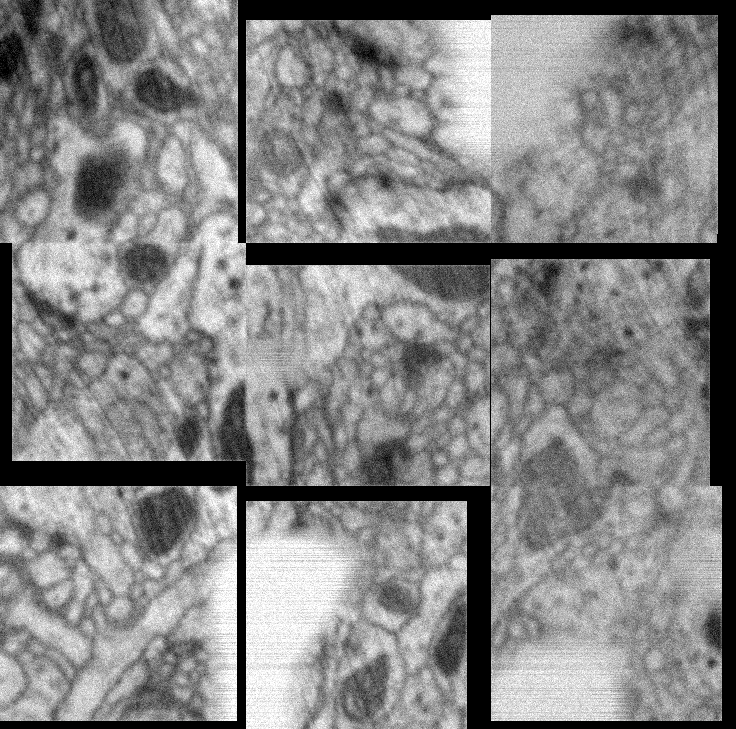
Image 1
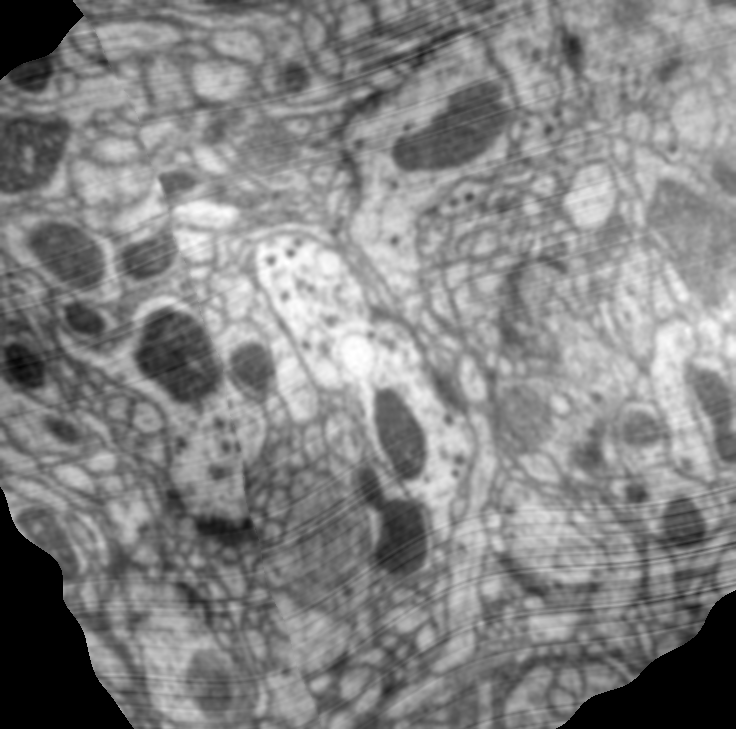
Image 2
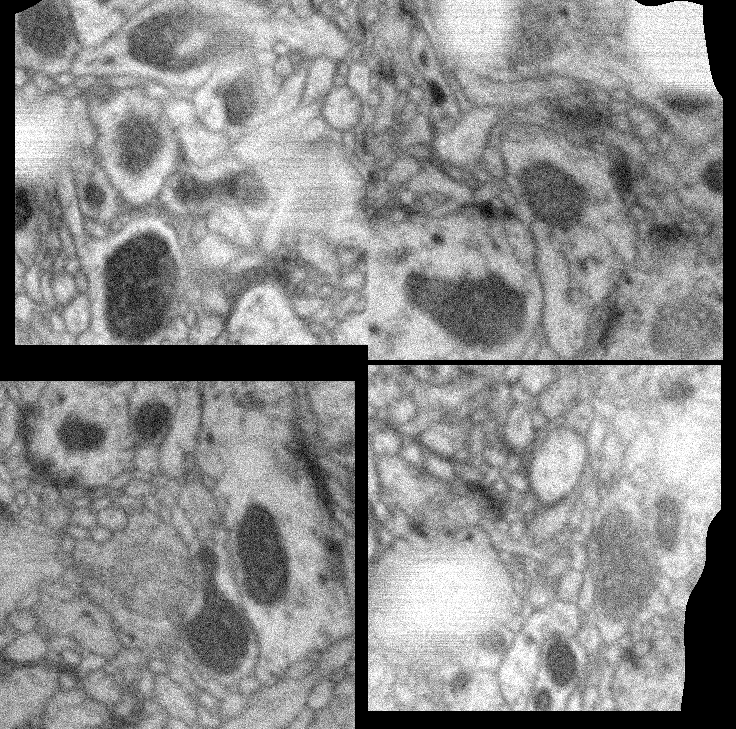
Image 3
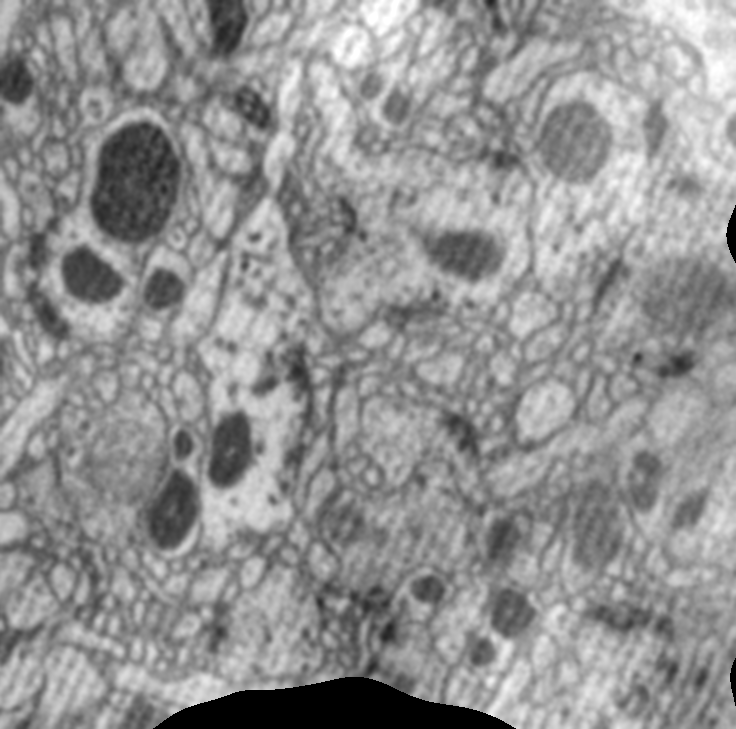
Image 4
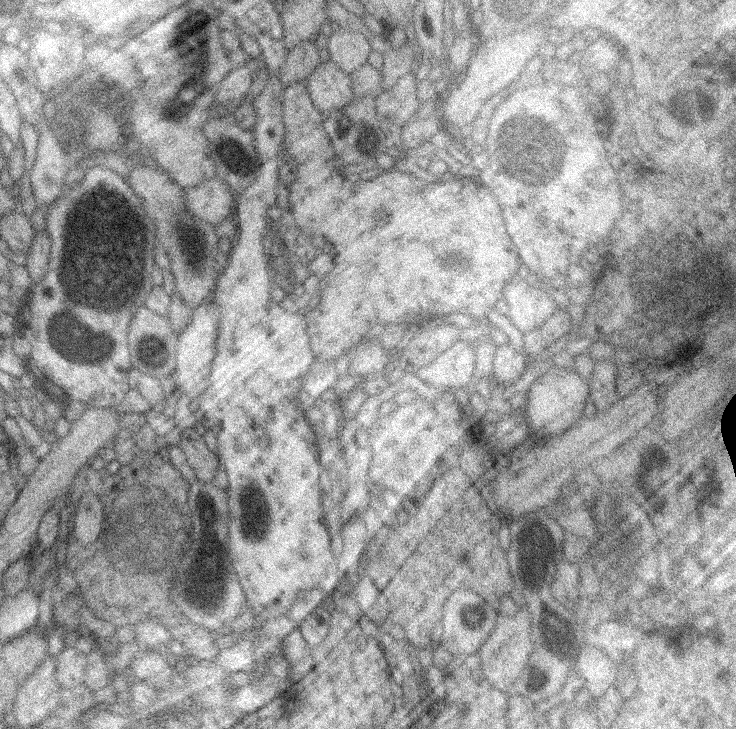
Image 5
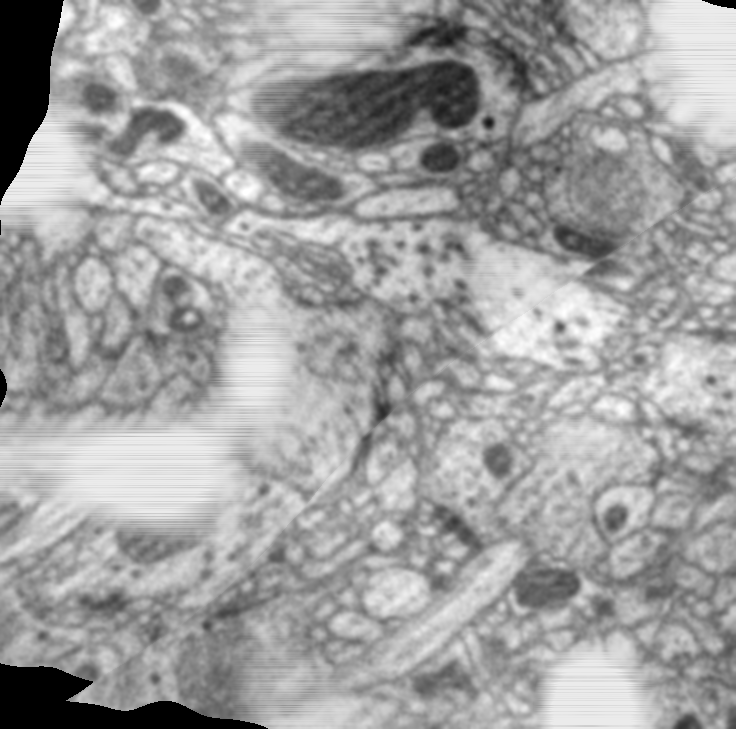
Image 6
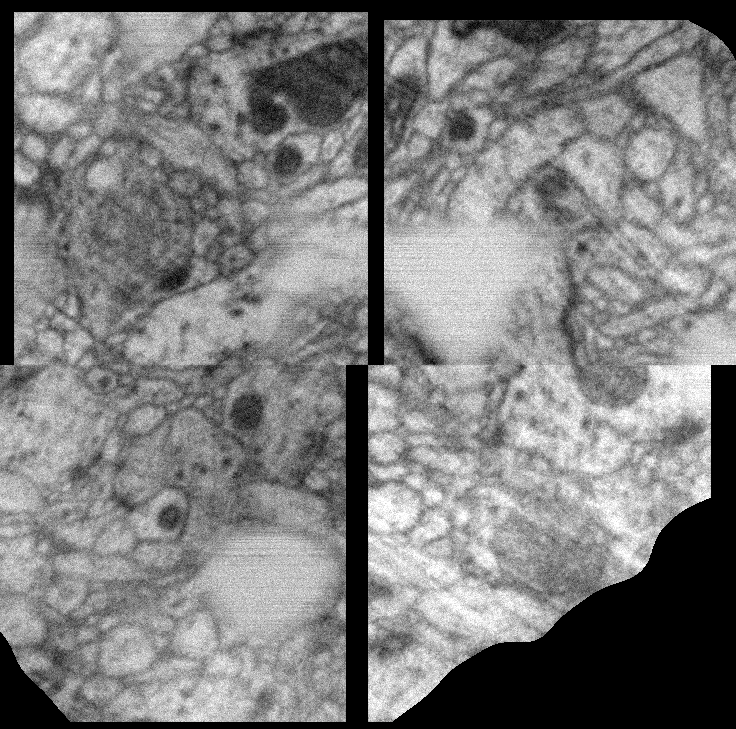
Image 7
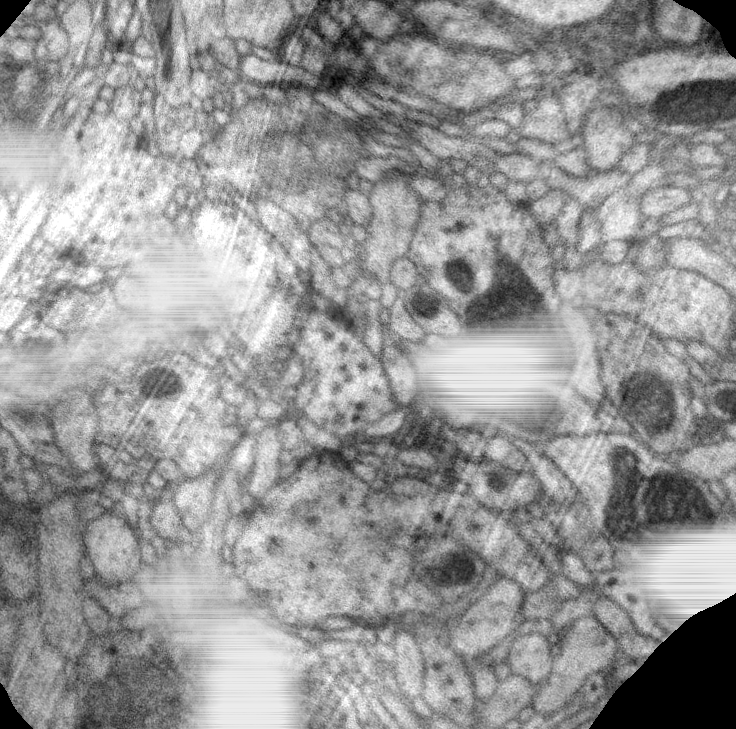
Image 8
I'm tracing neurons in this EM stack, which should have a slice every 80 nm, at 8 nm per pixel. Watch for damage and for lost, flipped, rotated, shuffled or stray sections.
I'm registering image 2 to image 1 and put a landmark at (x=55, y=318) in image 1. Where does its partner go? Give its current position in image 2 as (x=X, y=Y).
(x=239, y=532)

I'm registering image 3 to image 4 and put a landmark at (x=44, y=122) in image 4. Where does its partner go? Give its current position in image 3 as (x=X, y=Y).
(x=47, y=245)

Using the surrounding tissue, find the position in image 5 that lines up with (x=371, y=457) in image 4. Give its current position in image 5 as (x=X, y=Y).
(x=391, y=482)

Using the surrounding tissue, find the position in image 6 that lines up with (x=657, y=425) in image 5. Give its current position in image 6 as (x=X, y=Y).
(x=392, y=689)

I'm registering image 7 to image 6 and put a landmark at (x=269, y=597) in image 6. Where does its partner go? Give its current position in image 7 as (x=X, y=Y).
(x=498, y=484)

